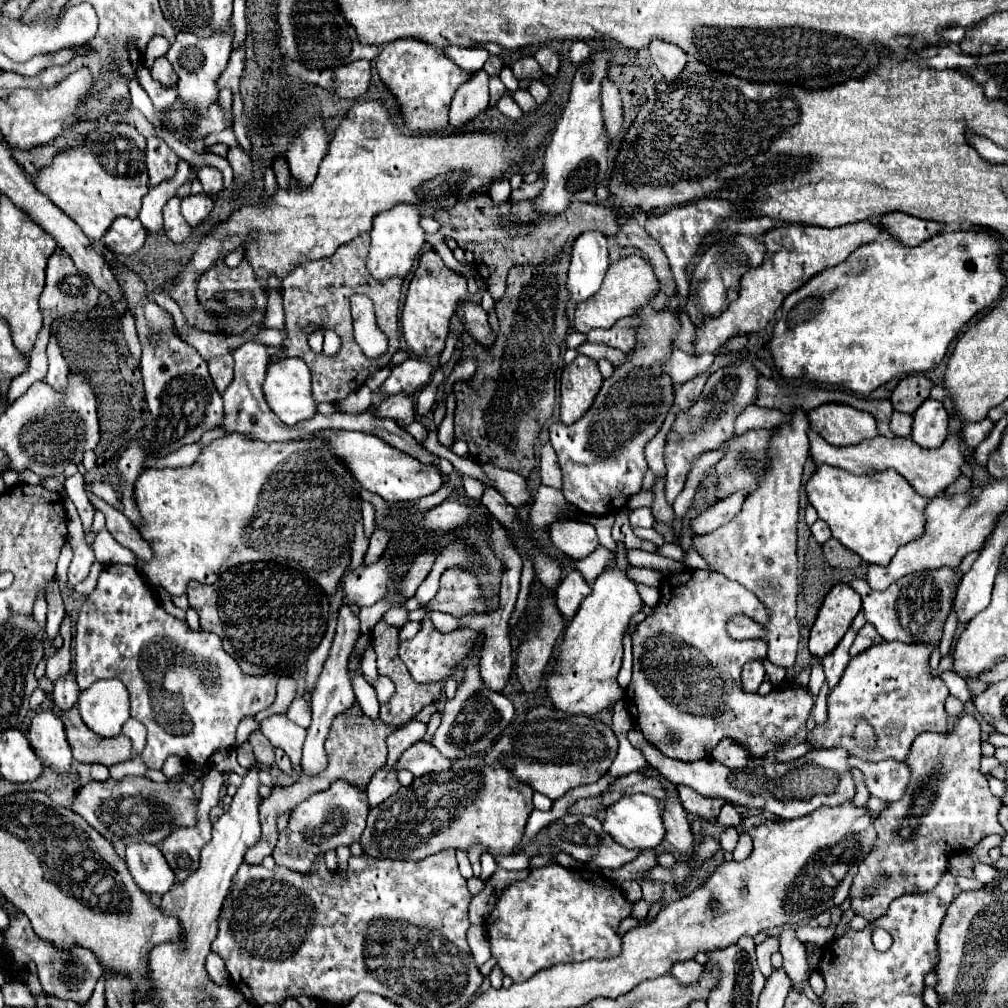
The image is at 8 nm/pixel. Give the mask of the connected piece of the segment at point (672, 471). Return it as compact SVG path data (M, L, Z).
M744 357L734 365L722 367L716 373L710 375L700 399L692 405L688 411L680 411L676 415L676 423L672 431L668 433L666 441L666 501L672 505L676 495L684 489L686 475L688 475L688 461L694 455L700 455L704 451L718 449L724 441L732 437L732 423L734 417L744 411L746 405L752 405L758 393L758 379L760 371L754 365L754 359Z

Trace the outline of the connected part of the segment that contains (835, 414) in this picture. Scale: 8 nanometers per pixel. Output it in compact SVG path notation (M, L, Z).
M826 403L808 411L808 419L812 429L836 447L856 445L860 439L878 435L876 419L870 413L858 411L850 405Z

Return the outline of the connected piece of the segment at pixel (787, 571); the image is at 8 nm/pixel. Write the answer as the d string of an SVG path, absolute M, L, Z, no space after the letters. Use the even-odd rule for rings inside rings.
M796 407L790 413L790 421L772 431L768 461L758 477L756 491L746 497L742 511L716 531L694 537L698 553L714 571L742 583L746 589L756 593L770 611L770 623L766 627L760 627L746 615L732 617L728 621L728 635L732 639L764 637L768 641L768 661L780 667L792 667L798 650L798 499L808 447L808 419L806 413Z

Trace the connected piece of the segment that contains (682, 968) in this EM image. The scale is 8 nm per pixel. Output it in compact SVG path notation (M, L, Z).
M688 959L688 961L678 961L672 965L670 973L682 983L682 985L696 985L696 981L700 979L704 967L700 963L696 963L694 959Z

